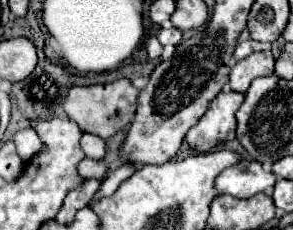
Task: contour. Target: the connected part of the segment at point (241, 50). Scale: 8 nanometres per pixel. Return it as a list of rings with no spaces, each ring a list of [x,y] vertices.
[[[247,39],[243,43],[239,43],[235,47],[235,53],[233,53],[233,61],[239,61],[239,59],[245,59],[247,55],[255,53],[255,51],[269,51],[271,49],[271,43],[261,43],[261,41],[253,41],[253,39]]]

